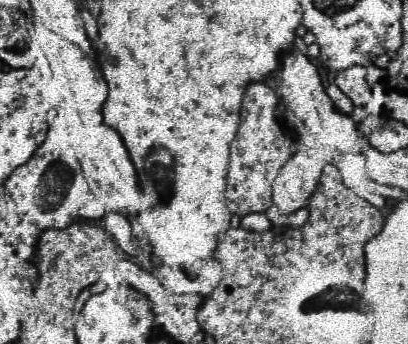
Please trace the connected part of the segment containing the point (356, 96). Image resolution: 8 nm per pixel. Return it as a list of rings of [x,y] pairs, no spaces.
[[[353,65],[349,69],[343,69],[335,75],[335,87],[339,87],[355,107],[365,107],[369,103],[369,85],[365,81],[365,71],[361,65]]]

